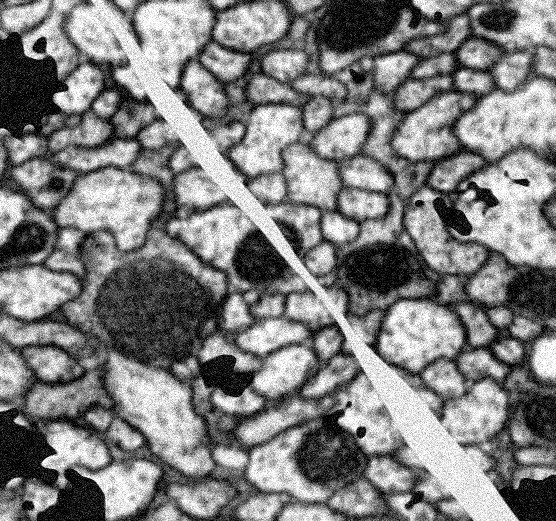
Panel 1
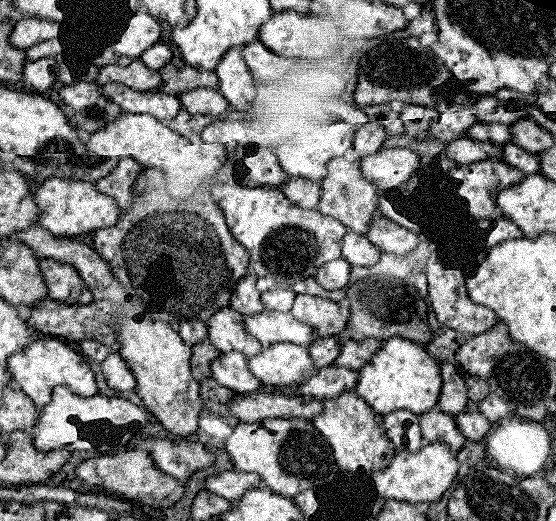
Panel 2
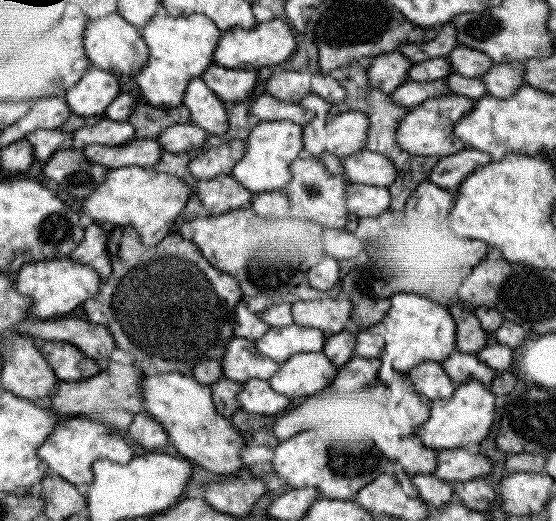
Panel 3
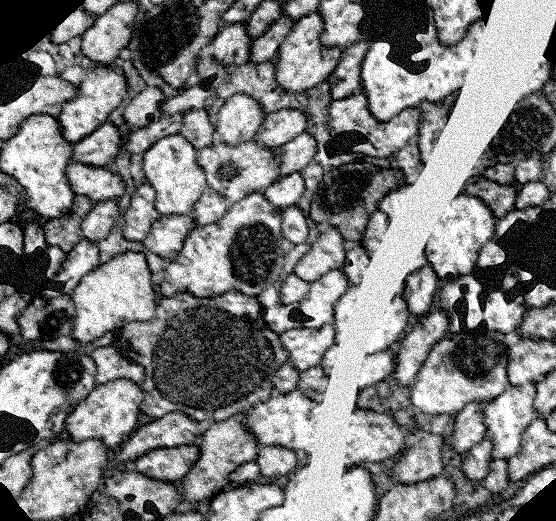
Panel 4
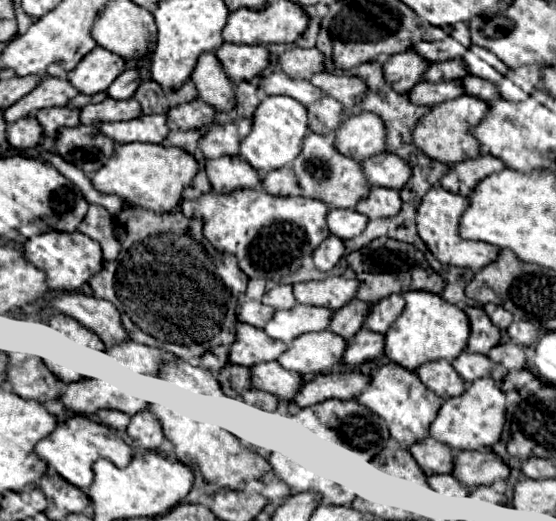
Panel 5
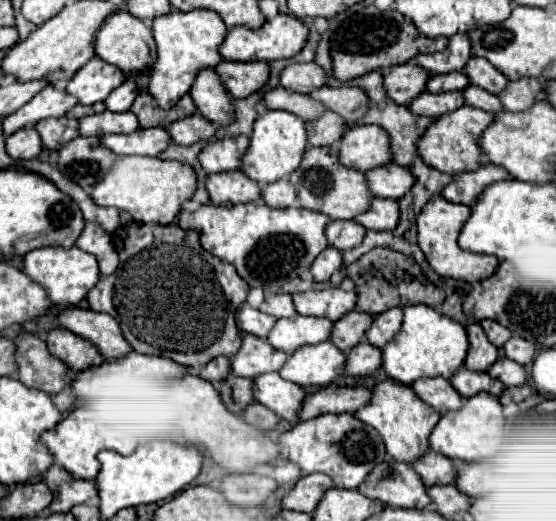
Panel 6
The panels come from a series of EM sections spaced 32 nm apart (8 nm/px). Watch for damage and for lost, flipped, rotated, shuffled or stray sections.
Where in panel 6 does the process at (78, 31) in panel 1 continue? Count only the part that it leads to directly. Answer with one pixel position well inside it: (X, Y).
(126, 42)

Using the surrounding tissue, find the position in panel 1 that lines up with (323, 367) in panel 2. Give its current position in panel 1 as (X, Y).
(333, 357)

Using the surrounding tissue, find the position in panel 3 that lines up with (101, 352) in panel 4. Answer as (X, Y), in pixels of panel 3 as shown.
(96, 234)

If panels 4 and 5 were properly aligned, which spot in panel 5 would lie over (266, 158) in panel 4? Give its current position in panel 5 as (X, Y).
(350, 184)

